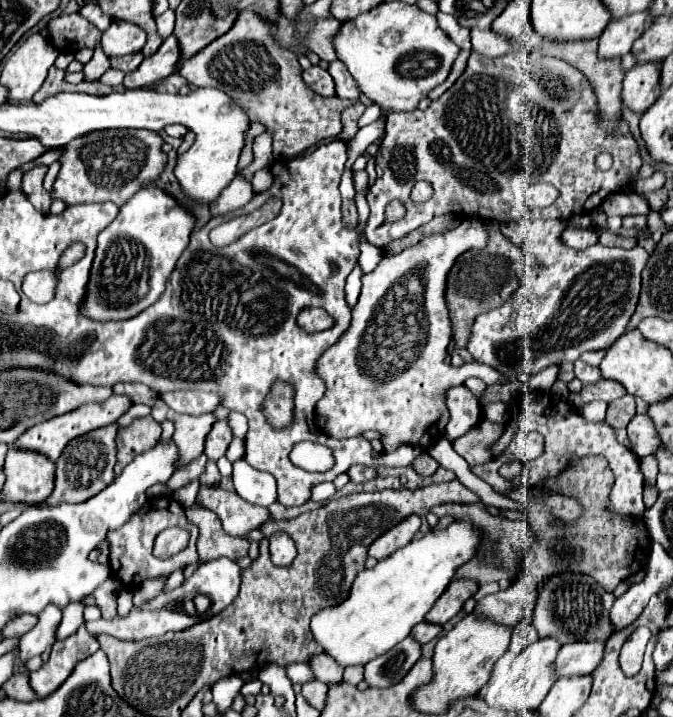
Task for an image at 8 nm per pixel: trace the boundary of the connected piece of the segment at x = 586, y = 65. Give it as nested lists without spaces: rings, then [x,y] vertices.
[[[542,39],[540,47],[536,47],[538,51],[542,51],[544,55],[552,55],[552,57],[560,57],[564,61],[568,61],[570,65],[574,65],[576,69],[580,69],[586,79],[594,85],[594,91],[598,95],[598,107],[600,107],[600,123],[604,127],[614,129],[620,115],[622,115],[622,79],[624,79],[624,69],[620,65],[620,57],[614,59],[600,59],[598,57],[598,39],[590,39],[590,41],[552,41],[552,39]]]

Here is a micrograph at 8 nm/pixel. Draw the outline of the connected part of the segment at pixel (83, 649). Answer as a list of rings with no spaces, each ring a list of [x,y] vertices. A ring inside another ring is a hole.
[[[82,625],[74,635],[56,641],[48,661],[34,673],[30,673],[30,685],[38,697],[54,693],[74,671],[76,663],[90,657],[100,649],[96,637],[92,637]]]

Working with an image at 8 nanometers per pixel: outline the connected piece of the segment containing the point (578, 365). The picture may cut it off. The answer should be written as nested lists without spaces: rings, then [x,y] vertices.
[[[578,359],[578,361],[574,363],[574,375],[576,375],[584,385],[590,385],[590,383],[596,383],[596,381],[602,379],[600,369],[584,363],[582,359]]]

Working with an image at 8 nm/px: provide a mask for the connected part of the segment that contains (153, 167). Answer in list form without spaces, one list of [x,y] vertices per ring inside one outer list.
[[[106,129],[92,131],[72,139],[62,147],[60,173],[54,183],[52,199],[62,199],[68,205],[112,201],[122,207],[146,181],[154,181],[166,167],[166,153],[162,151],[162,137],[150,131],[134,129]]]

